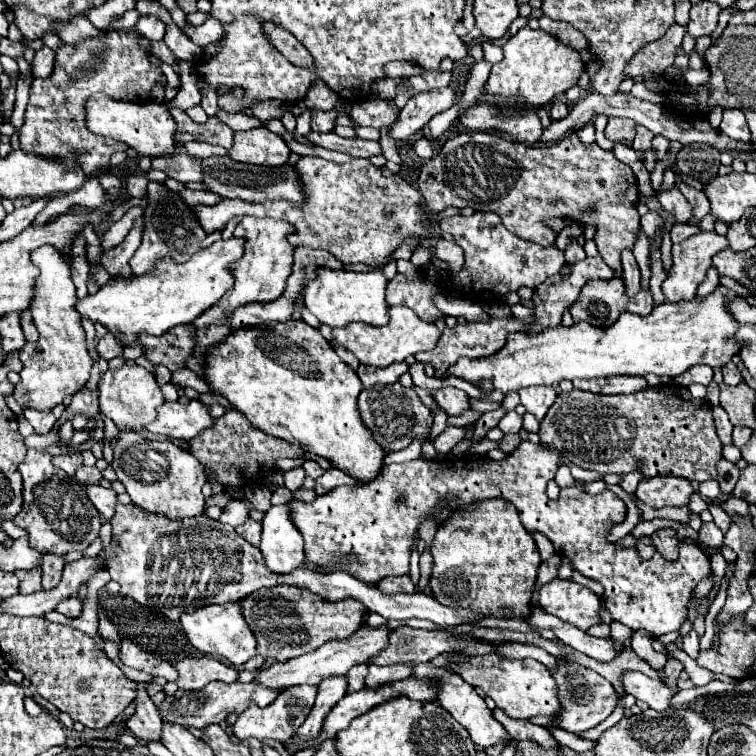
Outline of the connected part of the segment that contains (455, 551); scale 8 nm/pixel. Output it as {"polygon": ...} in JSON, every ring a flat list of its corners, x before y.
{"polygon":[[492,498,476,506,468,506,462,514,456,512,448,522,444,522,438,528,432,542,432,556,434,556,434,570,430,576,430,588,440,604,452,606,454,610,456,608,476,610,492,618,524,618,524,614,530,614,536,574,542,560,534,538,524,530,518,512,510,502]]}

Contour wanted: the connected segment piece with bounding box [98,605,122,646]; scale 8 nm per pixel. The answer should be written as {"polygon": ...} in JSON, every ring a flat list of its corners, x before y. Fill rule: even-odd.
{"polygon":[[100,605,99,607,99,631,100,634,102,634,102,638,104,640,110,640,110,642,114,642,114,644,122,644,122,636,118,634,118,630,114,628,114,624,108,620,108,616,106,616,106,613,102,609]]}

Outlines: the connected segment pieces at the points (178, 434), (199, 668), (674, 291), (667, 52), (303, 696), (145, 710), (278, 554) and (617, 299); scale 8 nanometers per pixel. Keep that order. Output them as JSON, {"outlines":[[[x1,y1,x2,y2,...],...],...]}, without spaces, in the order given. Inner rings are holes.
{"outlines":[[[200,400,182,402,164,402,158,410,158,418,148,426,150,432,168,434,172,438,190,440,208,426,212,426,214,418,208,412,210,408]],[[200,656,200,658,184,658,174,662,174,668,178,670,178,688,182,690,200,690,208,682,222,680,222,682,236,682,238,670,234,666,228,666,220,660]],[[700,232,680,244,672,244,672,268,668,272,668,278,662,282,662,292,666,294,666,300,682,302,682,300,694,298,696,288,704,282,706,272,712,266,712,256,724,250,726,246,728,246,728,240,724,236,718,236,716,232]],[[672,24,660,40,650,42,638,54,634,54,632,62,626,66,626,76,640,78,644,74,664,74,674,64,676,50,680,48,684,34,686,26]],[[290,686,266,708,258,708,254,702,250,702,250,706,232,724,232,734,242,742,250,738,256,738,256,740,270,738,276,742,286,742,302,726,304,718,308,716,308,710,314,704,314,696,316,696,316,686]],[[154,678,152,682,136,682,136,698,132,700,134,714,126,716,126,728,140,740,160,740,160,724,162,718,158,714,158,708,154,706,152,698,146,694,148,684,166,684,164,678]],[[280,504,272,506,262,520,260,550,266,566,278,574,288,574,304,564,304,540,290,516,290,506]],[[612,278,608,282,604,282,604,280,588,282,588,286,584,286,584,290,580,292,580,298,570,306,570,314,572,314,574,322,584,320,584,322,594,324,594,326,608,326,608,324,614,324,622,312,638,312,640,310,640,314,650,314,652,308,654,308,654,302,652,302,650,292,640,290,640,304,638,304,636,300,626,298,622,278]]]}

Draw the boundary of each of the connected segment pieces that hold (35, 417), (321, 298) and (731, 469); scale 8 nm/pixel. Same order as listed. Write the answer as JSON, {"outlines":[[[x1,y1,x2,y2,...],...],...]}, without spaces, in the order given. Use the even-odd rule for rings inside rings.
{"outlines":[[[32,408,24,410,24,418,32,424,32,428,34,428,36,434,48,434,52,430,54,422,56,422,56,416,52,412,50,414,42,414,42,412,32,410]],[[316,268,316,278,308,282,302,290,304,306,322,322,332,328,344,328,350,322,364,322,370,326,384,326,388,322,388,306,384,300,388,280,382,270,372,270,366,274,350,270,330,270]],[[722,460,718,464,718,482,720,482,720,490,724,494,732,494,738,478,740,478,740,470,736,468,736,464,732,464,728,460]]]}

